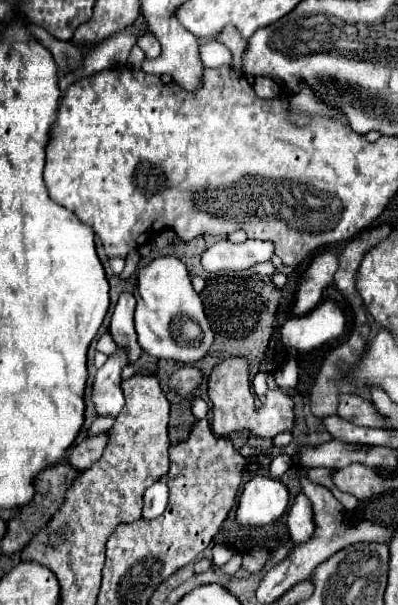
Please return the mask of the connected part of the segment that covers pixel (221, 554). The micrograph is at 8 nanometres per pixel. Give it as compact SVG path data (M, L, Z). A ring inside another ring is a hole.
M217 544L217 546L213 548L213 564L215 564L215 566L223 566L233 554L235 554L233 548L229 548L229 546L225 546L225 544Z

